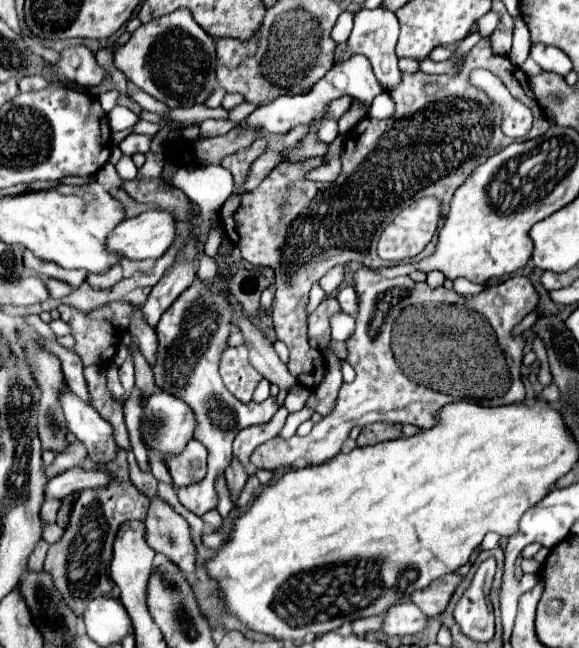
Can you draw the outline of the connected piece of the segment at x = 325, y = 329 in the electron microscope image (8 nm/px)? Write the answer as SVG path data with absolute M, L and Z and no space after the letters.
M327 297L321 301L321 305L309 315L309 343L317 351L325 351L325 347L331 341L331 327L329 319L341 311L335 297Z

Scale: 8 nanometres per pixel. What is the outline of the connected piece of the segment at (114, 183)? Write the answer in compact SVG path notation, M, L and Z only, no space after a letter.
M107 163L107 165L95 175L95 179L97 179L97 183L101 183L105 189L119 189L119 187L123 187L123 179L117 175L113 163Z

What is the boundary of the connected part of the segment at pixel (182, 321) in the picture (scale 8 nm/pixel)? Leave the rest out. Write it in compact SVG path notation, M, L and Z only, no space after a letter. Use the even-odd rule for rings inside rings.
M221 267L217 269L215 277L211 279L211 283L205 283L205 281L197 281L197 285L191 285L187 287L177 299L175 303L161 315L155 331L157 331L157 359L155 359L155 365L153 365L153 375L155 375L155 385L165 391L165 393L171 393L175 397L179 397L181 401L185 401L195 417L197 417L197 427L195 427L195 439L201 441L207 451L209 451L209 469L207 469L207 475L203 481L195 483L195 485L189 485L189 487L181 487L177 491L179 495L179 501L181 505L185 505L189 511L193 511L195 515L203 515L211 509L217 507L217 491L215 491L215 477L219 473L223 473L231 461L231 441L235 439L237 435L237 429L245 429L247 425L257 425L257 417L273 417L275 411L279 409L277 407L277 401L275 397L263 401L263 403L241 403L237 397L233 397L227 387L223 385L221 377L219 377L219 359L223 355L223 351L227 349L227 335L223 335L223 331L229 331L229 305L227 305L227 289L225 289L225 277L227 277L227 269ZM193 347L207 347L203 353L199 353L197 357L193 355Z

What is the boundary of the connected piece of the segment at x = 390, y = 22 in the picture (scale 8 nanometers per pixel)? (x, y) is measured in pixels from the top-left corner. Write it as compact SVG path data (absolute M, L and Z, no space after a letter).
M363 9L355 15L355 25L351 31L351 37L347 39L347 49L341 55L341 61L347 61L353 55L365 55L371 61L373 73L379 81L379 85L385 91L395 89L401 83L401 71L397 67L397 55L395 55L395 43L397 43L397 35L399 35L399 21L395 17L393 11L385 11L385 9Z

